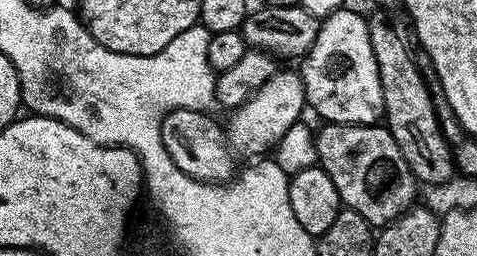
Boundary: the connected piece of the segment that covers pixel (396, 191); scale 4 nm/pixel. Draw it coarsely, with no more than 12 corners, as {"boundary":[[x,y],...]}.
{"boundary":[[321,124],[317,166],[381,229],[420,184],[385,125]]}

